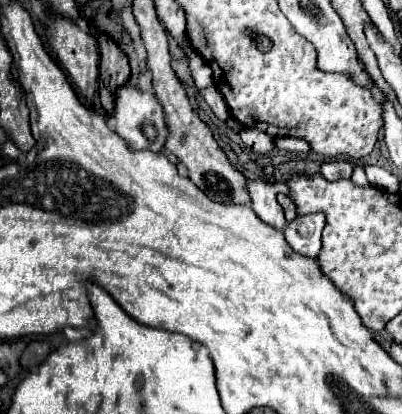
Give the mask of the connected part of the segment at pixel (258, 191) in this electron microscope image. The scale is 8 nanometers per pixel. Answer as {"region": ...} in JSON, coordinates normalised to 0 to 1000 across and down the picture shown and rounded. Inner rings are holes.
{"region":[[[619,432],[619,471],[629,486],[629,510],[674,548],[709,553],[714,529],[704,500],[689,486],[689,466],[719,466],[716,449],[701,437],[664,442],[654,432]]]}

